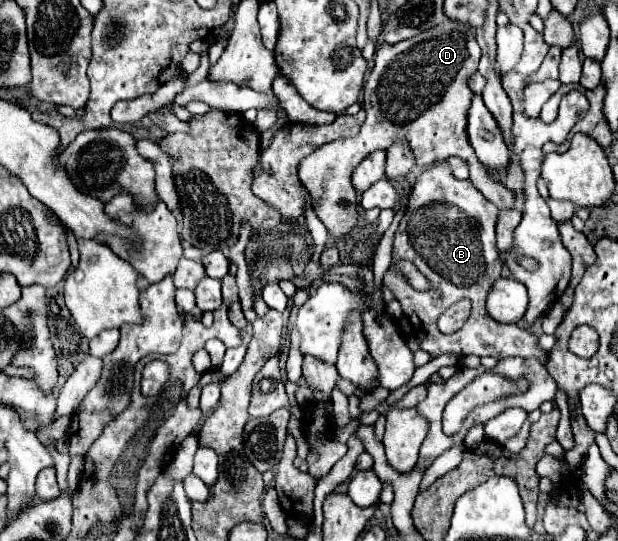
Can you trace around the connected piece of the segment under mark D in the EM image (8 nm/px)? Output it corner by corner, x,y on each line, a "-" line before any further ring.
446,18
442,24
424,30
422,34
402,40
398,44
380,44
376,54
374,54
374,66
368,74
366,86
364,86
364,110
366,110
366,120
360,128
360,132
354,138
342,138
328,142
326,146
320,146
314,154
304,158
300,162
298,174
302,184
310,190
314,198
314,212
316,216
324,222
328,232
334,238
344,238
354,226
356,226
356,204
357,193
351,183
354,168
376,148
388,150
392,142
396,140
408,140
418,166
430,166
434,162
444,162
450,156
458,156
468,162
470,166
470,182
484,194
486,200
496,204
500,210
502,208
514,208
514,192
508,190
502,182
494,180
486,166
478,160
474,150
470,150
470,140
466,138
466,112
470,110
472,102
472,90
468,86
472,74
478,70
478,60
480,60
480,46
476,42
474,30
466,26
466,22
454,22

